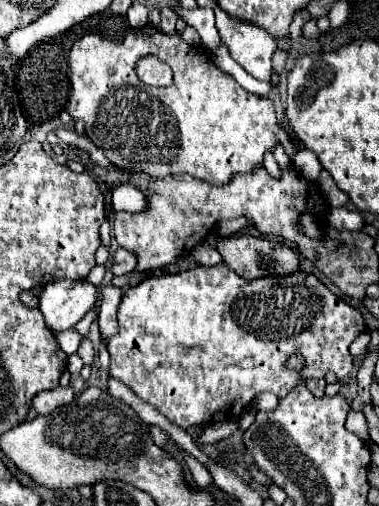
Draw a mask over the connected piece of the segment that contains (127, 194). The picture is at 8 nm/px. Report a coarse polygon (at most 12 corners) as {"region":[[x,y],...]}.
{"region":[[133,186],[113,188],[115,210],[141,210],[143,196]]}

